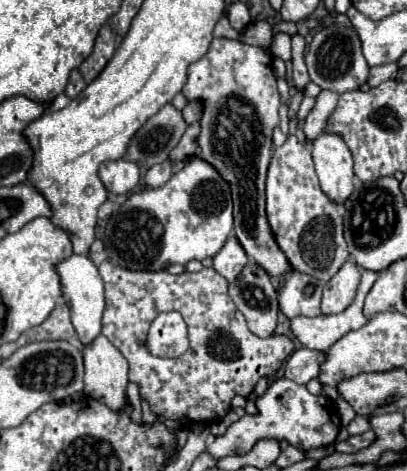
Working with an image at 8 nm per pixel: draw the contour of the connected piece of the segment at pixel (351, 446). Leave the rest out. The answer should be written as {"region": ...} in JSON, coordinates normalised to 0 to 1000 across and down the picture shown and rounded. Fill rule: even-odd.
{"region":[[[904,913],[904,917],[885,921],[885,926],[860,926],[860,930],[845,934],[845,938],[826,938],[821,951],[826,951],[826,960],[870,964],[870,960],[885,960],[885,955],[904,951],[909,943],[919,943],[919,934],[924,934],[924,921],[919,921],[914,913]]]}

